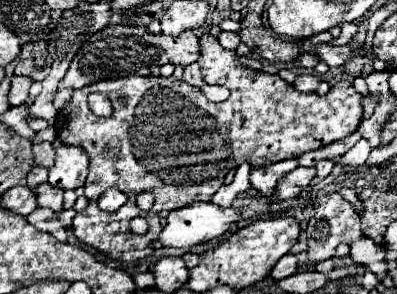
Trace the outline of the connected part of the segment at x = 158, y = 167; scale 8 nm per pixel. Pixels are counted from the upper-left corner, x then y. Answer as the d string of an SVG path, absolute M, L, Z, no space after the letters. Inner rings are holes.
M210 32L202 34L199 38L199 43L200 56L197 63L200 64L200 72L202 72L204 84L220 84L220 86L226 86L226 88L230 90L230 98L228 98L226 102L214 104L214 102L210 102L210 100L202 94L202 90L200 90L198 86L190 86L190 84L186 84L186 82L182 82L182 80L176 80L176 78L172 78L172 76L170 76L170 78L160 78L160 76L136 76L136 74L130 74L130 76L122 76L122 78L108 78L108 80L92 82L92 84L84 86L84 90L76 90L76 94L72 94L70 102L66 102L66 106L58 112L58 118L56 118L54 128L56 128L56 134L58 134L60 142L62 142L62 144L68 144L68 146L80 146L80 148L88 154L88 158L90 158L90 172L88 172L88 178L86 178L86 184L84 184L86 198L88 198L88 208L84 208L82 212L76 212L76 216L74 216L74 220L72 220L74 236L78 236L78 240L84 242L86 246L92 246L92 248L104 252L104 254L110 256L112 260L120 260L120 262L128 262L128 264L138 264L138 262L150 258L150 256L152 256L152 242L158 240L160 230L162 230L162 228L160 228L160 220L158 220L158 212L170 212L170 210L176 210L176 208L180 208L180 206L186 206L186 204L192 204L192 202L198 202L198 200L210 200L212 194L224 184L224 176L226 176L232 168L238 168L238 166L244 164L244 162L248 162L252 168L262 168L262 166L268 166L268 164L274 164L274 162L280 162L280 160L286 160L286 158L298 158L298 156L304 154L304 152L318 150L318 148L322 148L322 146L326 146L326 144L332 144L332 142L336 142L336 140L346 138L348 134L356 132L358 124L362 122L362 114L364 114L364 110L362 110L362 94L358 94L358 92L354 90L352 82L336 82L326 96L318 96L316 92L298 92L292 84L286 84L278 74L272 76L272 74L256 72L256 70L250 70L250 68L242 66L242 64L238 62L236 52L222 48L222 46L218 44L218 38L212 36ZM92 92L104 92L104 94L112 100L114 112L112 112L110 118L98 118L98 116L92 114L92 110L88 108L88 94L92 94ZM110 186L118 188L120 192L124 192L124 194L128 196L128 202L126 202L120 210L116 210L116 212L112 212L112 214L98 208L98 198L100 198L100 194L102 194L104 190L108 190ZM140 192L150 192L150 194L154 194L154 198L156 198L154 206L152 206L148 212L140 210L140 208L136 206L136 202L134 202ZM136 216L144 216L144 218L148 220L148 224L150 224L150 230L148 230L144 236L132 234L130 228L128 228L130 220L136 218Z

